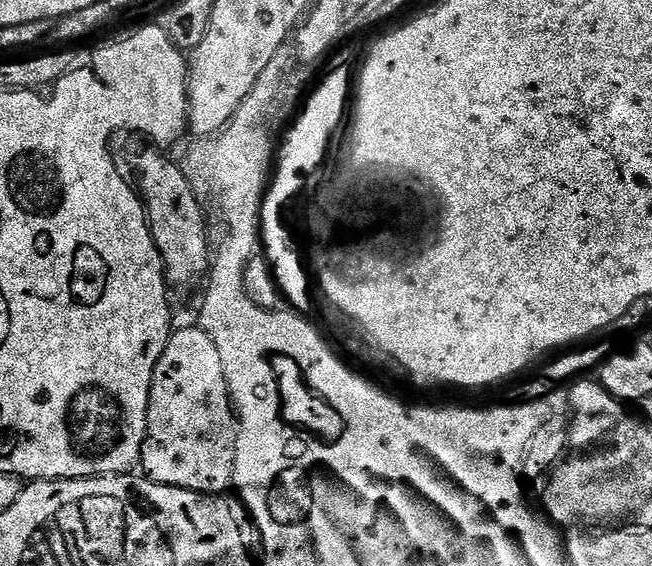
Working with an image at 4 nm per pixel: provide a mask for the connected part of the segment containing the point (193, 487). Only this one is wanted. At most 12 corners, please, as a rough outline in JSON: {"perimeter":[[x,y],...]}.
{"perimeter":[[177,327],[154,366],[139,467],[232,488],[240,422],[214,338]]}

